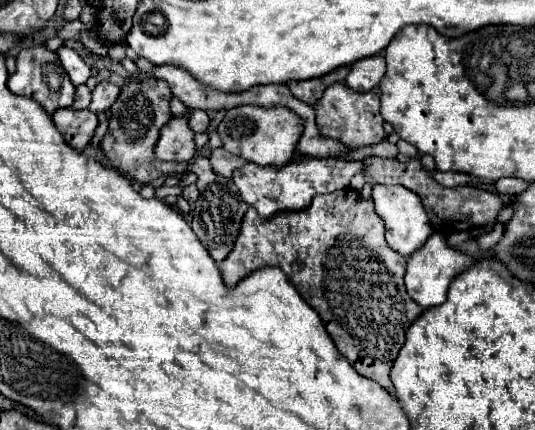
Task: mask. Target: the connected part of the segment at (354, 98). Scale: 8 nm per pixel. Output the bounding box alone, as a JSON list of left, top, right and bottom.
[314,82,386,148]

